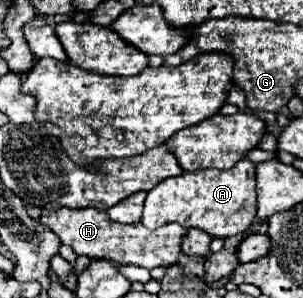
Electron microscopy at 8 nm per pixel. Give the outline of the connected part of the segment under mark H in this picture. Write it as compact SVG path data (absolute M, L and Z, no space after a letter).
M58 209L54 213L44 211L40 223L54 231L62 245L70 245L78 255L86 255L90 259L108 259L120 265L138 265L146 269L174 265L182 253L182 239L188 233L188 229L176 223L154 231L146 229L142 223L114 223L104 211L96 209Z

